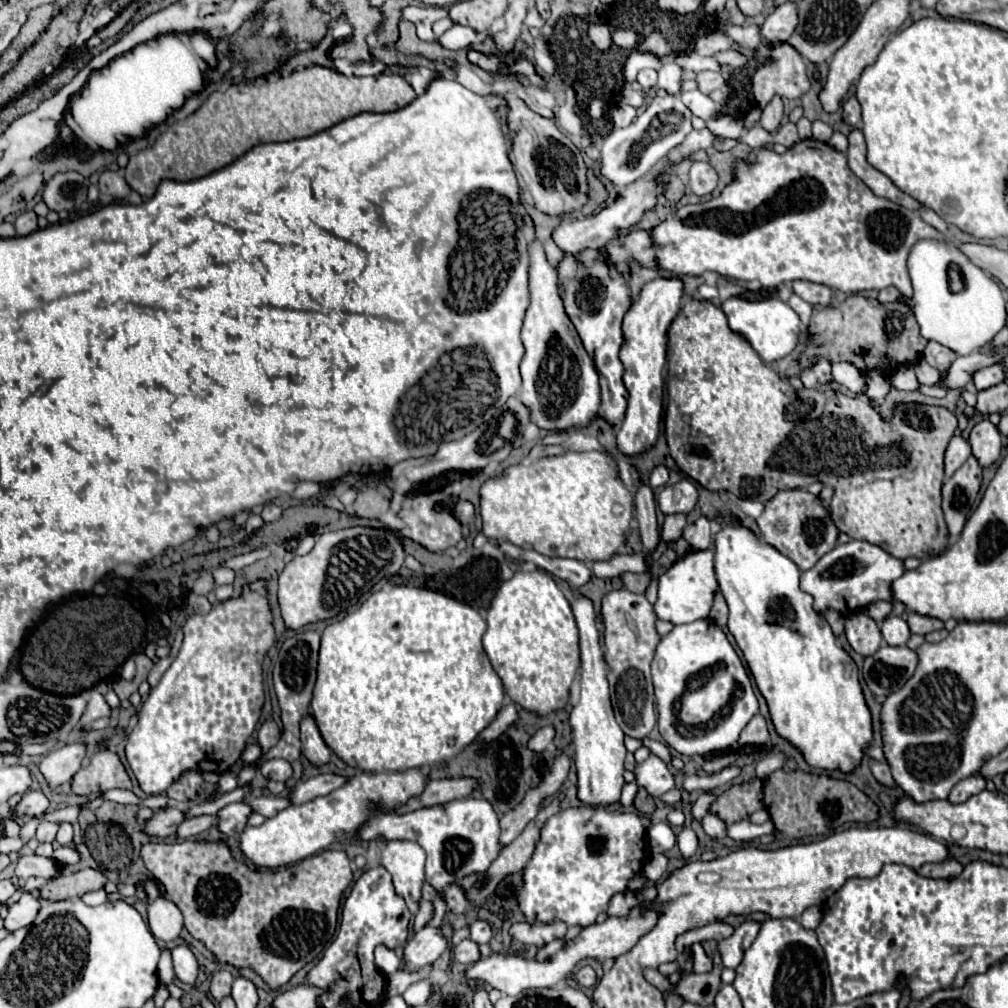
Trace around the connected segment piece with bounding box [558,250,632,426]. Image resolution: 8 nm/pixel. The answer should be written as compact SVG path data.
M584 250L576 256L566 254L558 266L560 280L560 298L564 302L564 310L572 320L584 348L594 358L599 374L601 387L601 405L599 416L620 426L626 412L628 392L622 384L622 362L618 358L622 346L622 318L630 306L630 290L626 286L624 276L610 264L606 264L596 250Z

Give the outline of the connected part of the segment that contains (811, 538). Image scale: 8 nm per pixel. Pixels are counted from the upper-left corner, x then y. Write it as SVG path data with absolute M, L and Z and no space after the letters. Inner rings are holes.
M780 490L764 508L756 520L762 532L762 538L774 546L780 554L788 556L800 570L810 570L826 552L836 546L838 530L830 520L830 506L820 496L810 494L808 490ZM778 524L784 524L784 530L778 530Z

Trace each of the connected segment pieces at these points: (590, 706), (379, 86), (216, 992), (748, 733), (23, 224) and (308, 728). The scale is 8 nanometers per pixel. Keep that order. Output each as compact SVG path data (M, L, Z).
M576 596L572 602L572 612L580 630L580 658L582 658L582 672L580 672L580 700L570 712L570 726L572 726L572 744L574 744L574 764L578 774L578 800L592 810L610 808L620 800L622 786L624 786L624 734L614 718L612 704L610 704L610 690L606 672L608 666L602 658L600 638L594 618L594 608L588 598Z
M310 66L294 72L288 78L278 78L278 84L240 82L224 94L214 92L186 120L174 122L162 142L138 152L126 166L126 182L140 196L150 198L160 180L196 180L214 170L220 170L260 144L258 130L266 130L266 142L284 142L306 138L334 124L352 118L360 112L394 112L416 98L412 86L400 74L378 76L344 76L336 70Z
M226 970L216 972L216 974L212 976L212 984L210 984L210 994L212 994L212 998L218 1000L218 1002L220 1002L222 998L226 998L226 996L230 994L232 982L234 982L234 978L232 978L230 972L226 972Z
M756 714L748 722L748 726L742 730L738 742L740 742L740 746L748 746L748 744L764 746L764 744L768 744L770 742L770 734L768 734L768 728L766 728L766 720L760 714Z
M28 210L16 218L16 234L26 236L38 228L38 216L34 210Z
M312 716L304 718L304 722L300 724L300 738L302 738L302 746L304 746L304 756L308 758L308 762L312 766L328 764L330 748L322 740L322 736L318 732L318 726L316 726Z

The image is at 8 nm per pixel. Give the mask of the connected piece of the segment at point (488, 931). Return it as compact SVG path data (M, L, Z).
M476 920L472 926L470 926L470 938L478 944L488 944L490 938L492 938L492 928L488 922L484 920Z

